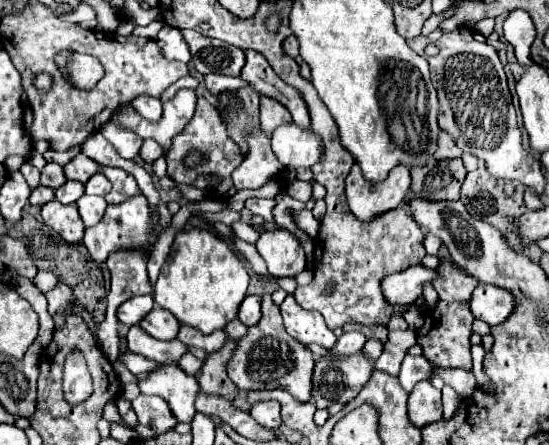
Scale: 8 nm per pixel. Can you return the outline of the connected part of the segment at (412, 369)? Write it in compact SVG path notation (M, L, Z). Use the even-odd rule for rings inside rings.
M406 355L404 361L402 361L402 369L400 369L400 375L398 375L398 381L402 385L402 389L406 393L412 391L412 387L422 381L422 379L430 379L430 371L432 371L432 365L428 365L428 361L424 361L424 357L412 357L412 355Z

